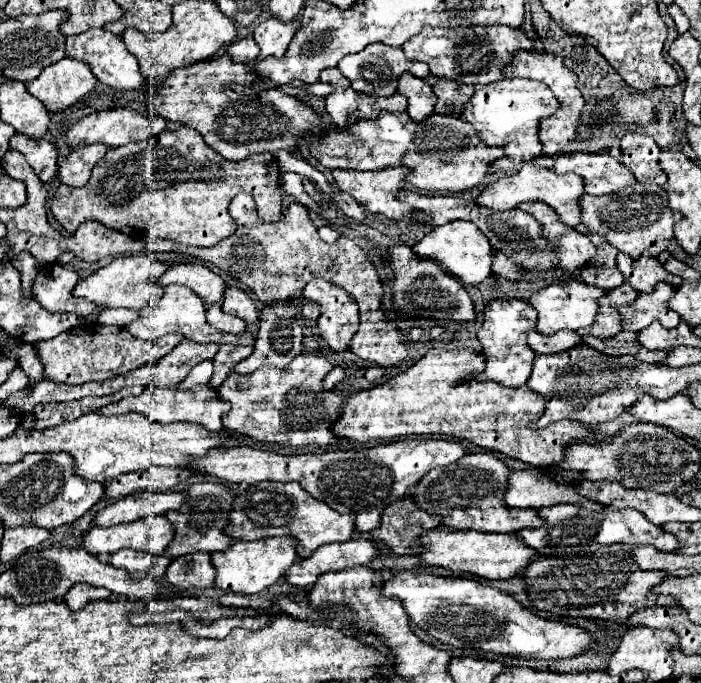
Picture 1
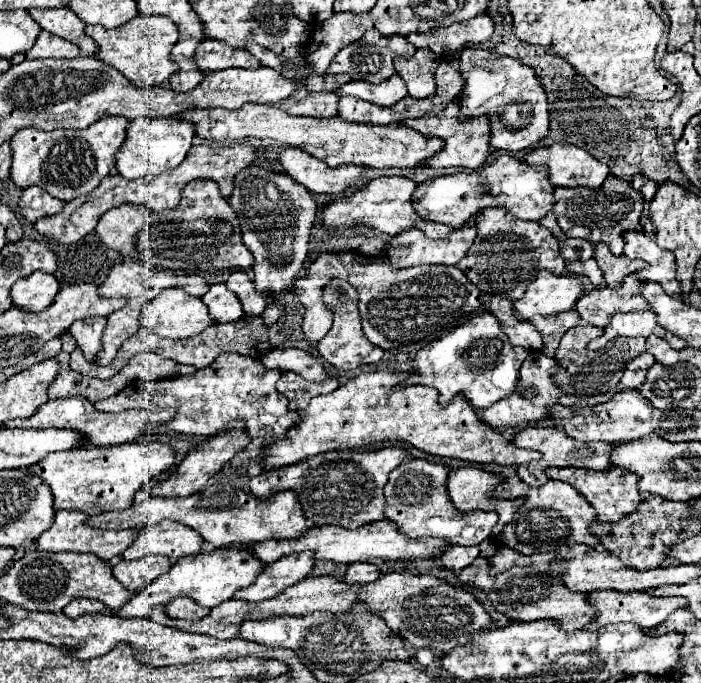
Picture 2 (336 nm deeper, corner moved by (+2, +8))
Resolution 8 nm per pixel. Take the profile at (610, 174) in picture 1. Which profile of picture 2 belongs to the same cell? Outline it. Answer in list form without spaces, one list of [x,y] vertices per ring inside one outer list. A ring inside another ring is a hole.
[[[553,144],[547,148],[535,148],[525,156],[527,164],[547,166],[553,186],[587,186],[599,188],[609,176],[609,166],[595,160],[583,148],[573,144]]]

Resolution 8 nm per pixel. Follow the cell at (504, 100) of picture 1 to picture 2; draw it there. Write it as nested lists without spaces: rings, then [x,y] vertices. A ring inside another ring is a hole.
[[[455,98],[437,116],[423,116],[423,118],[415,118],[415,120],[403,120],[403,124],[411,126],[413,130],[419,130],[425,136],[437,136],[437,138],[445,140],[445,148],[437,156],[431,156],[427,160],[427,166],[433,166],[433,168],[439,168],[439,166],[441,168],[463,166],[463,168],[469,168],[469,170],[477,170],[491,156],[489,116],[483,114],[483,116],[475,116],[475,118],[467,120],[467,118],[459,118],[459,112],[461,112],[461,104],[459,104],[459,98]]]

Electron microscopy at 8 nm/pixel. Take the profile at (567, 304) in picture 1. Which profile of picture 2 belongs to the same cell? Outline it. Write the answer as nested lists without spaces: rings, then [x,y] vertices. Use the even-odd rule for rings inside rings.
[[[549,270],[539,272],[529,284],[523,298],[515,300],[513,308],[519,320],[531,320],[533,316],[551,316],[569,312],[577,300],[585,294],[583,286],[575,278],[555,276]]]

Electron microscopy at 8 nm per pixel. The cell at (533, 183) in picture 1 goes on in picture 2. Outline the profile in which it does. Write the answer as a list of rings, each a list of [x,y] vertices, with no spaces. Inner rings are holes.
[[[503,154],[493,164],[481,168],[481,172],[475,170],[439,176],[435,180],[419,184],[415,192],[417,214],[425,220],[435,220],[449,226],[465,224],[469,216],[487,206],[505,206],[515,218],[521,220],[541,220],[555,206],[549,172],[541,166],[529,166],[519,158]]]

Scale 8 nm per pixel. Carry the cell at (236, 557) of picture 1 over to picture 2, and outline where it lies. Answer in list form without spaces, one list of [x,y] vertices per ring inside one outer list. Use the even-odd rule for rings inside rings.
[[[229,546],[229,548],[215,548],[211,552],[201,552],[197,556],[185,556],[177,560],[169,572],[161,574],[157,580],[149,584],[145,592],[133,596],[123,608],[117,610],[121,618],[149,618],[149,612],[157,604],[169,604],[169,600],[177,596],[191,596],[197,604],[205,608],[213,608],[225,600],[231,600],[235,592],[253,584],[253,580],[261,574],[265,566],[261,560],[247,548],[247,546]]]

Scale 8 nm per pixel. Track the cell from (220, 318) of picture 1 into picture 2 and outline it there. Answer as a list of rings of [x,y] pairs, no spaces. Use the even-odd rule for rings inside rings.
[[[213,284],[201,300],[207,304],[209,316],[215,322],[233,322],[243,316],[241,302],[233,292],[227,290],[225,284]]]

